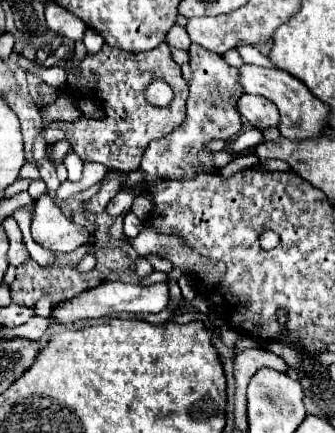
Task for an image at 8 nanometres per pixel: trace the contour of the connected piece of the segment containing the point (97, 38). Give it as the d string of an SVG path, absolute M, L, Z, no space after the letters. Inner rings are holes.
M87 27L87 29L85 29L83 43L85 43L85 47L87 47L87 53L95 53L95 51L99 51L99 49L101 49L101 45L103 45L105 41L103 41L103 37L101 37L95 29Z

